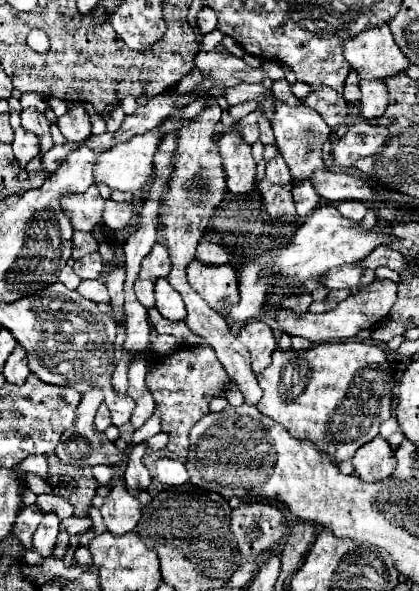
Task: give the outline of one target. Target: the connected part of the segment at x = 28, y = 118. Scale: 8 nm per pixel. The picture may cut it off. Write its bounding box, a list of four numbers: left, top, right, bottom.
[22,109,54,153]

